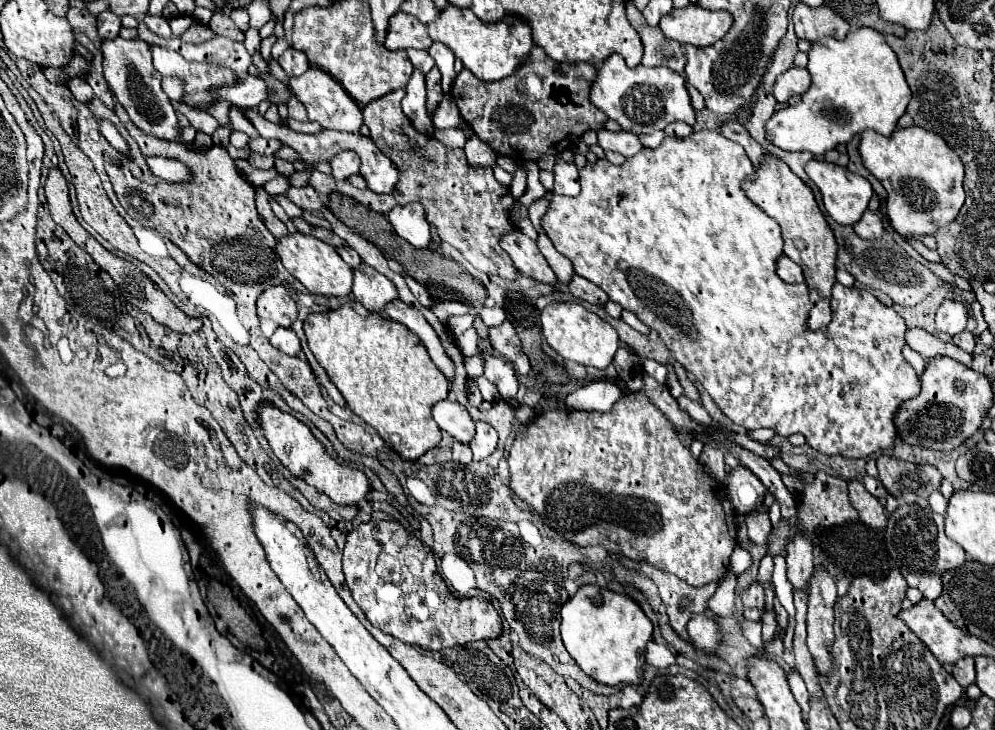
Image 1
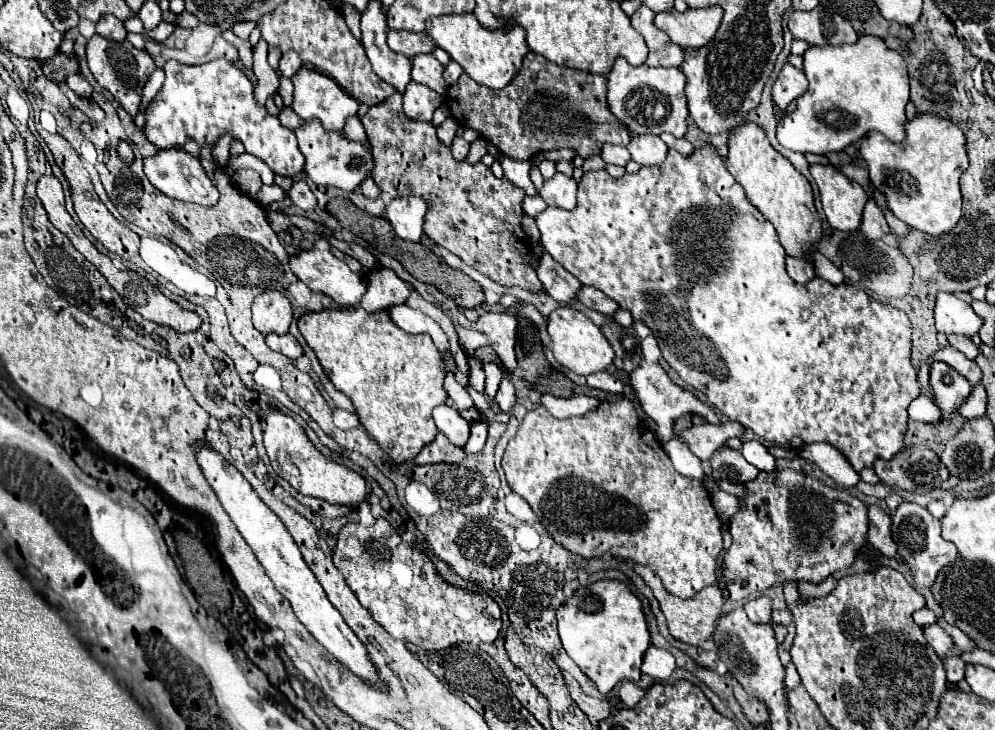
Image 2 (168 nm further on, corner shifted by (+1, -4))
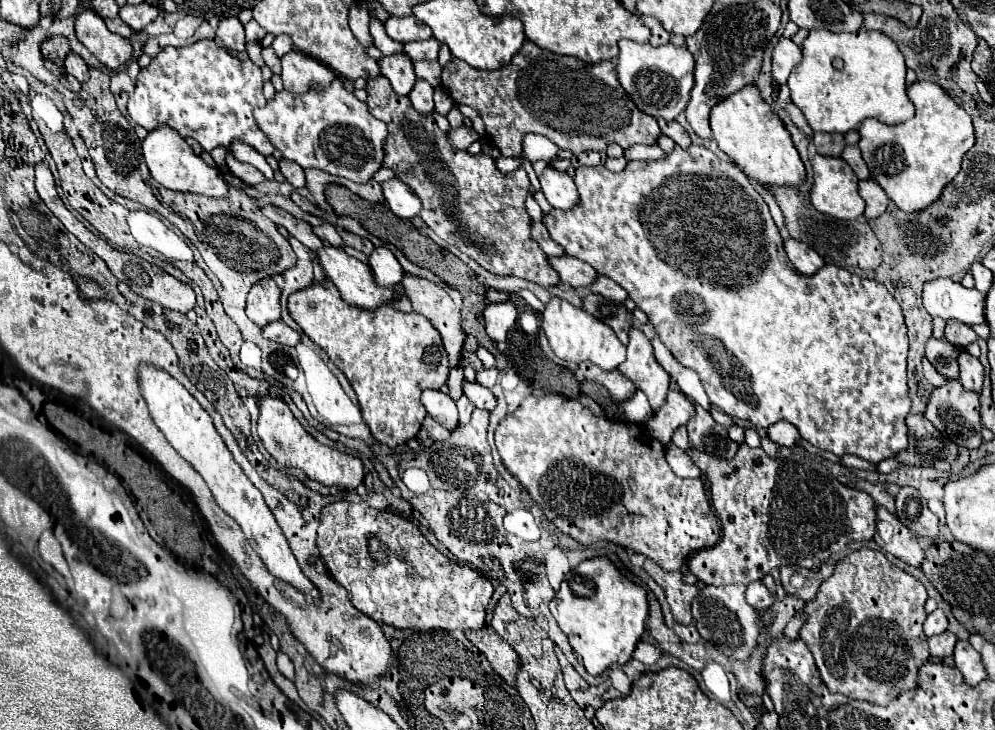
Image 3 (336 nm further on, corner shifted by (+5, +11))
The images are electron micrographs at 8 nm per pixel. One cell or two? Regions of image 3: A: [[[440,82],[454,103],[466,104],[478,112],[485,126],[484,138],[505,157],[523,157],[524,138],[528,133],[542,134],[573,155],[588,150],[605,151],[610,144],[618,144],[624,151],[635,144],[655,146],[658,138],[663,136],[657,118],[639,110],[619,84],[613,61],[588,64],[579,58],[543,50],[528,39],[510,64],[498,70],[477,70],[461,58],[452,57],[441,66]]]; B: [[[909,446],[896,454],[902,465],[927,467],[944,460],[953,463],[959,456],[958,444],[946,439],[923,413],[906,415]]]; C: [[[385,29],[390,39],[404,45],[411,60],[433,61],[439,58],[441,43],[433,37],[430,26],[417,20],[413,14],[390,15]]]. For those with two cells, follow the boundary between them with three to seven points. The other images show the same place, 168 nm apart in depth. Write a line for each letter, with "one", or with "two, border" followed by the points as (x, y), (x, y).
A: one
B: one
C: two, border (432, 37), (428, 37), (425, 40), (409, 41), (404, 45)

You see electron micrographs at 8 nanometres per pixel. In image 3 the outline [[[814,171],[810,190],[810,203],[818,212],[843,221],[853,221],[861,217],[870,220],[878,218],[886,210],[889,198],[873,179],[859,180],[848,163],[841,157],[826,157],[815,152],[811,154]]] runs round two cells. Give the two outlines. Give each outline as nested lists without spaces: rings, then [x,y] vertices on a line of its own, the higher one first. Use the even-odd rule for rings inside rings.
[[[815,152],[811,154],[811,165],[814,171],[810,190],[810,203],[818,212],[843,221],[853,221],[863,217],[865,202],[858,193],[856,174],[841,157],[826,157]]]
[[[873,179],[859,180],[858,193],[865,202],[863,218],[867,220],[881,216],[889,204],[886,192],[883,192],[880,184]]]

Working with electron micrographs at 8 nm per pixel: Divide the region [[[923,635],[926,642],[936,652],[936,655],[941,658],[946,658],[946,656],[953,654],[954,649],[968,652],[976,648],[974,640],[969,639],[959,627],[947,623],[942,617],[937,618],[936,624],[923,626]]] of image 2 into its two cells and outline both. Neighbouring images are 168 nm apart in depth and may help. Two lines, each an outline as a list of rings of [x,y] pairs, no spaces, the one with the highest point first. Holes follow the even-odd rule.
[[[938,617],[936,624],[944,629],[944,631],[946,631],[950,637],[952,637],[952,640],[956,644],[956,649],[958,649],[958,651],[968,652],[976,648],[974,640],[969,639],[967,635],[965,635],[965,633],[959,629],[959,627],[955,627],[954,624],[947,623],[944,618]]]
[[[937,624],[923,626],[923,635],[938,657],[946,658],[946,656],[953,654],[953,650],[956,649],[952,637]]]

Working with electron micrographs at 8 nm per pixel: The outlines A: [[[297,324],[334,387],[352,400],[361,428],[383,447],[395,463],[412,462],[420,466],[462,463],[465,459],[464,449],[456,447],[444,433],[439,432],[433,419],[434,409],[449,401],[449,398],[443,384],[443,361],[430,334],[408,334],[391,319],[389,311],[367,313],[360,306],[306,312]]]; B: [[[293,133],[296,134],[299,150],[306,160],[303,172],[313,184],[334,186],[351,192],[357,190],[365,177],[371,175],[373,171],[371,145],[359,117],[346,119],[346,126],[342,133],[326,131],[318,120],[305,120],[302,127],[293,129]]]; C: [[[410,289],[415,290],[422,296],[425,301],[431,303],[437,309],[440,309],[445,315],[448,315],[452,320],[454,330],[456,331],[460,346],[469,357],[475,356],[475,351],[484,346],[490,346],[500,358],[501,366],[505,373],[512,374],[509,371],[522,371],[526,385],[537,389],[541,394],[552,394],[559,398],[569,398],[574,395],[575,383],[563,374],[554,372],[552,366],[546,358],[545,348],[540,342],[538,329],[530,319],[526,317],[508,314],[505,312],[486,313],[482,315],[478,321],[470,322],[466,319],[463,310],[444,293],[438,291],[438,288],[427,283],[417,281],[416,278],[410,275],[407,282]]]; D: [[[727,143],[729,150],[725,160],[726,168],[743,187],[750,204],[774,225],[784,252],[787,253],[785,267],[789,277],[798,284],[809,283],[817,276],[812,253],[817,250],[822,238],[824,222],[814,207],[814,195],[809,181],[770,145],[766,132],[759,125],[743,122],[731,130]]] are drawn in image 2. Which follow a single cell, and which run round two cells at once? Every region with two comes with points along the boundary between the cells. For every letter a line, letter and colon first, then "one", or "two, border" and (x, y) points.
A: two, border (439, 432), (417, 453), (412, 462)
B: two, border (342, 133), (340, 135), (342, 137), (359, 142), (370, 152)
C: two, border (517, 317), (514, 351), (518, 370)
D: two, border (787, 256), (799, 257), (814, 266)

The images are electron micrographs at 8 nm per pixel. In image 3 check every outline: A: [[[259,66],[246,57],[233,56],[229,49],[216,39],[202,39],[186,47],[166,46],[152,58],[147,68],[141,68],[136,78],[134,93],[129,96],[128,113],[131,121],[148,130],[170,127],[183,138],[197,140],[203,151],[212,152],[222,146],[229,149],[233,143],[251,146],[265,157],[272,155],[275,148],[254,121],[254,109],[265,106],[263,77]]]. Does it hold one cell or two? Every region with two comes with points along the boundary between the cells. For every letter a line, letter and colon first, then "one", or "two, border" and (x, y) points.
A: one

